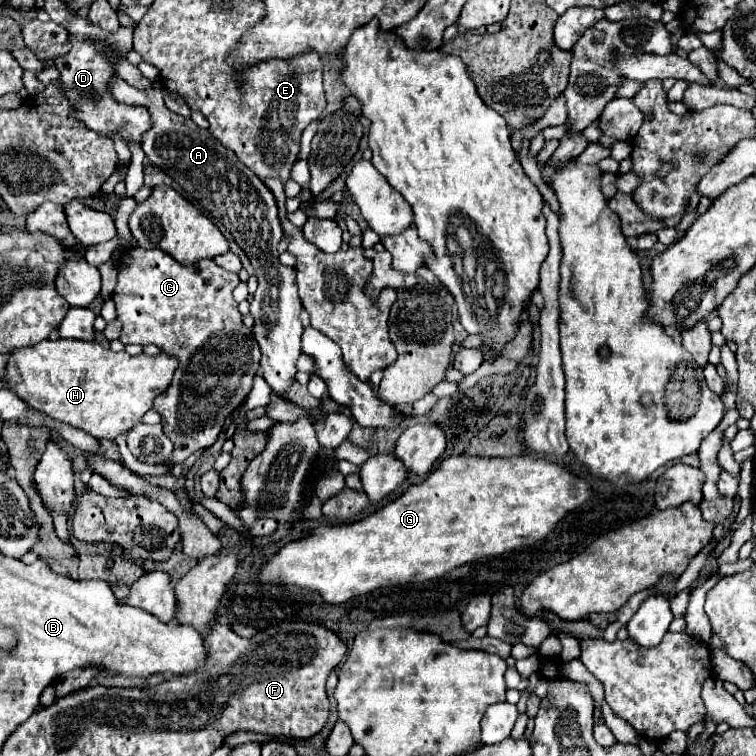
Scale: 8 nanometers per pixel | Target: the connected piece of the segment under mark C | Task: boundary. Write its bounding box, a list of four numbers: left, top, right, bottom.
[111,247,261,467]

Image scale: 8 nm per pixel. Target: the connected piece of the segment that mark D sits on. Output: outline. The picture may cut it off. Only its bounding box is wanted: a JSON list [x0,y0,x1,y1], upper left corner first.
[55,15,151,141]

